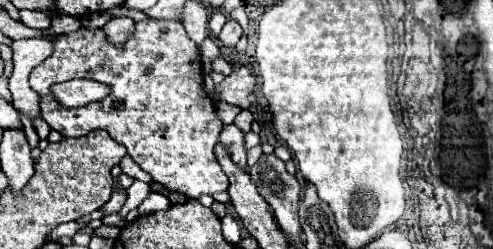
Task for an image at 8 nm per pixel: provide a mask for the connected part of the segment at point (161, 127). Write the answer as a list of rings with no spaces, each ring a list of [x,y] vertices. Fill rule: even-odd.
[[[145,20],[137,22],[137,30],[133,38],[129,38],[123,48],[115,48],[107,42],[103,30],[77,30],[69,34],[61,34],[53,40],[55,52],[43,60],[29,76],[31,88],[41,94],[41,118],[63,136],[85,136],[93,130],[107,130],[113,140],[123,144],[129,156],[155,180],[165,188],[185,194],[187,198],[199,198],[201,194],[213,196],[215,192],[223,192],[229,186],[229,178],[217,162],[215,146],[219,142],[219,134],[223,130],[223,122],[217,116],[215,102],[207,96],[203,86],[203,70],[201,56],[181,22],[173,20]],[[71,78],[93,78],[111,86],[111,94],[99,102],[87,104],[83,108],[63,108],[59,106],[49,86],[55,82],[71,80]]]

